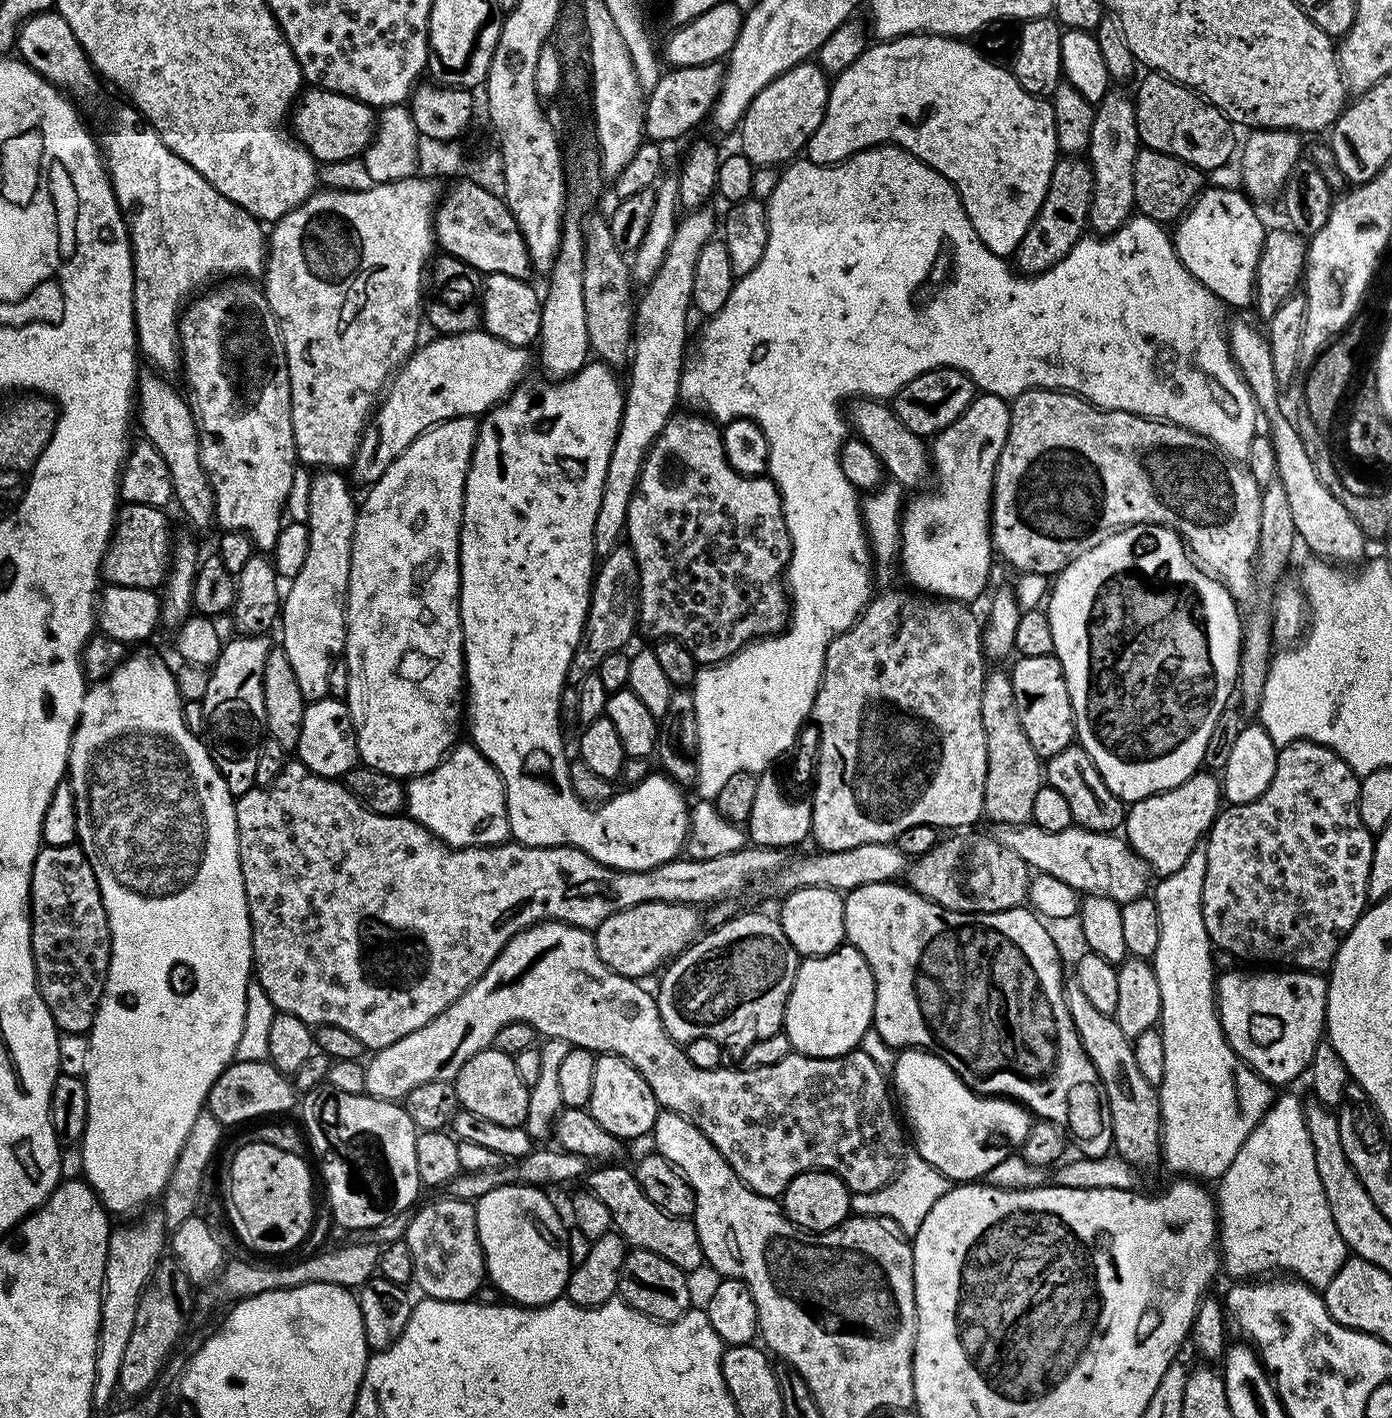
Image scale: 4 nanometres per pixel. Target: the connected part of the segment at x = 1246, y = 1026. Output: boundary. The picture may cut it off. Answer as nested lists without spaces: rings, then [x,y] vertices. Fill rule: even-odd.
[[[1224,970],[1219,973],[1216,982],[1216,1007],[1220,1014],[1220,1025],[1224,1031],[1224,1036],[1228,1040],[1228,1045],[1238,1054],[1238,1058],[1250,1065],[1256,1073],[1267,1080],[1273,1086],[1288,1084],[1291,1080],[1303,1077],[1314,1058],[1314,1050],[1322,1043],[1322,1037],[1326,1032],[1324,1015],[1326,1014],[1326,1002],[1328,1001],[1328,981],[1321,973],[1307,970],[1260,970],[1264,972],[1236,972],[1237,970]]]

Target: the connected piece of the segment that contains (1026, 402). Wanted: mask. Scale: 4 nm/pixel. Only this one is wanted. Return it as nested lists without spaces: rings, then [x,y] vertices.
[[[1029,388],[1015,397],[1010,404],[1012,417],[1010,430],[1004,443],[1000,460],[996,464],[996,481],[992,487],[992,546],[997,557],[1013,564],[1021,573],[1038,572],[1046,577],[1055,577],[1076,556],[1081,556],[1102,542],[1112,532],[1127,528],[1129,524],[1161,524],[1172,528],[1184,541],[1189,553],[1205,572],[1221,580],[1233,596],[1243,598],[1254,585],[1254,565],[1260,533],[1260,493],[1261,485],[1254,482],[1247,471],[1237,461],[1222,451],[1217,444],[1210,442],[1197,432],[1191,432],[1167,420],[1153,420],[1147,416],[1135,416],[1132,412],[1116,412],[1113,408],[1097,408],[1074,392],[1062,392],[1050,388]]]

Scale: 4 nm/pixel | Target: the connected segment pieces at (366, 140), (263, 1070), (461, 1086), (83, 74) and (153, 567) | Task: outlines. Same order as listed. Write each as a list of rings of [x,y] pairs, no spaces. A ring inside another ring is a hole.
[[[312,86],[297,99],[290,113],[290,128],[295,139],[321,165],[338,163],[359,157],[372,146],[378,131],[378,112],[341,92]]]
[[[236,1060],[224,1069],[217,1078],[208,1095],[206,1110],[217,1119],[220,1125],[244,1124],[247,1120],[259,1121],[261,1118],[276,1118],[279,1112],[288,1112],[292,1103],[298,1100],[293,1081],[285,1073],[278,1071],[267,1060],[242,1062]]]
[[[496,1047],[482,1049],[458,1070],[454,1081],[458,1102],[463,1111],[479,1114],[490,1122],[498,1122],[502,1126],[521,1126],[528,1117],[529,1088],[518,1074],[515,1055]]]
[[[49,10],[28,17],[19,25],[14,48],[15,51],[20,51],[17,52],[19,59],[29,64],[38,74],[45,76],[55,88],[69,97],[77,101],[92,100],[99,94],[101,81],[98,73],[82,50],[78,38],[74,38],[70,22],[66,22],[60,12]]]
[[[124,504],[117,511],[112,540],[100,563],[103,579],[108,584],[159,589],[168,575],[174,547],[174,533],[168,529],[165,509],[141,504]]]

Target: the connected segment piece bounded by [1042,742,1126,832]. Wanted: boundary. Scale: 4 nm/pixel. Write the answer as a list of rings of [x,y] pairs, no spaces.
[[[1070,743],[1061,752],[1047,757],[1042,776],[1047,787],[1059,790],[1065,796],[1075,827],[1091,832],[1116,832],[1123,825],[1126,815],[1125,801],[1118,799],[1110,786],[1106,786],[1102,774],[1098,774],[1098,766],[1079,743]]]

